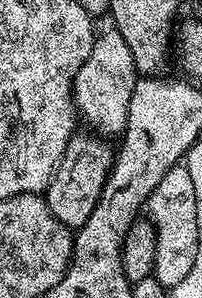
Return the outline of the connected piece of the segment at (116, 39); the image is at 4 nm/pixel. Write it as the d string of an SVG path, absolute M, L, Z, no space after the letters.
M107 30L93 38L90 57L86 57L72 82L72 101L83 122L85 119L104 135L119 136L128 123L130 97L136 88L138 72L134 57L130 57L130 45L126 45L122 33Z

